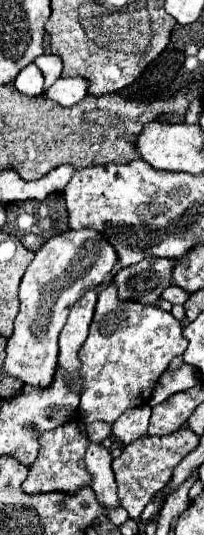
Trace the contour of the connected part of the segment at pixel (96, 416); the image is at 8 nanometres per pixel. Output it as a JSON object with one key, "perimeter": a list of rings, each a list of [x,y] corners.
{"perimeter":[[[112,279],[104,283],[98,293],[88,339],[80,349],[84,377],[84,393],[80,397],[82,421],[114,423],[126,409],[148,405],[156,381],[166,371],[168,363],[182,355],[186,347],[188,339],[182,333],[180,321],[174,319],[172,313],[166,313],[156,305],[124,301],[118,297]]]}

